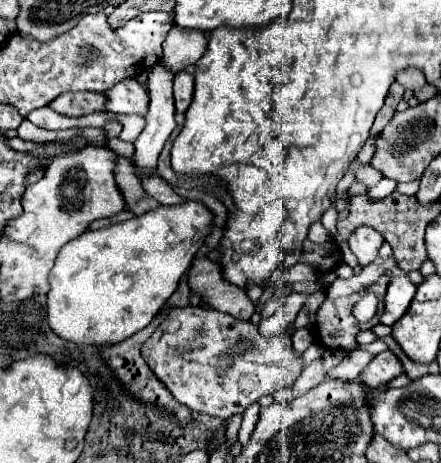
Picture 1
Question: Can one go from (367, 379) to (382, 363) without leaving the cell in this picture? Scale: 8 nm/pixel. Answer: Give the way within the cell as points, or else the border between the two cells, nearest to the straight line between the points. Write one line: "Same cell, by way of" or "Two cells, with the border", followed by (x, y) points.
Same cell, by way of (372, 370)

